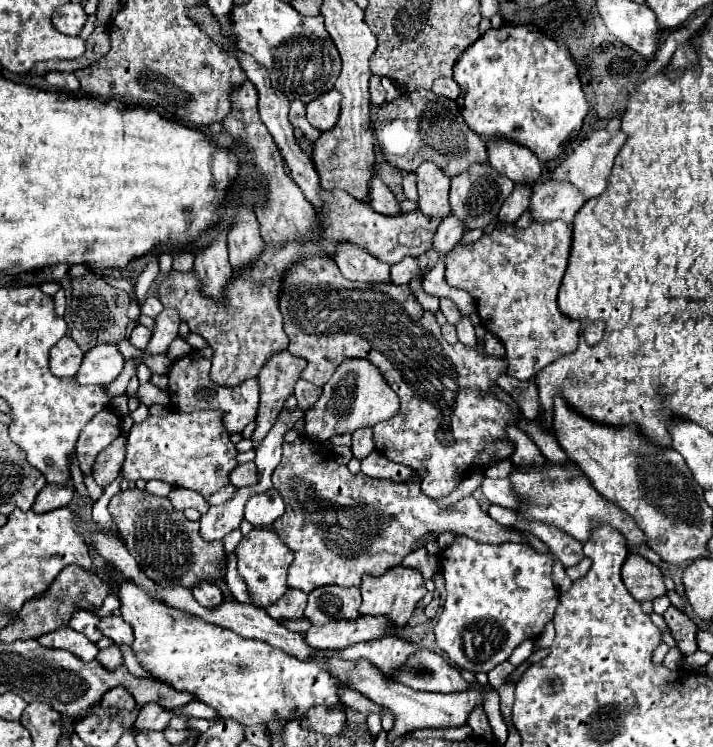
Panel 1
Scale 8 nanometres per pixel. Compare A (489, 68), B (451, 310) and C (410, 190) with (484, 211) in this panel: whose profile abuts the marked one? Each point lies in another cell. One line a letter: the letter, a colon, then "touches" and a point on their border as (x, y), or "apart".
A: apart
B: apart
C: apart

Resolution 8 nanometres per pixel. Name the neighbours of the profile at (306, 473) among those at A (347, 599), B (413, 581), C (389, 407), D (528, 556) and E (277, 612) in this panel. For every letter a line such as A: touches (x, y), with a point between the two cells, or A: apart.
A: touches (334, 584)
B: touches (377, 575)
C: touches (313, 440)
D: touches (487, 542)
E: touches (299, 589)

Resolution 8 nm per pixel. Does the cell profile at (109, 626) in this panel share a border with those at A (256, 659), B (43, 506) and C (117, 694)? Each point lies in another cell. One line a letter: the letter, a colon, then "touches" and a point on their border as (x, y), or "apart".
A: touches (131, 627)
B: apart
C: apart

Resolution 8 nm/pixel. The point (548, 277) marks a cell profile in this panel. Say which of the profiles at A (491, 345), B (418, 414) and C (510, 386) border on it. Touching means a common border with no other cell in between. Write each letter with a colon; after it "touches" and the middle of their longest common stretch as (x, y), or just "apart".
A: touches (499, 340)
B: touches (506, 364)
C: touches (518, 378)

